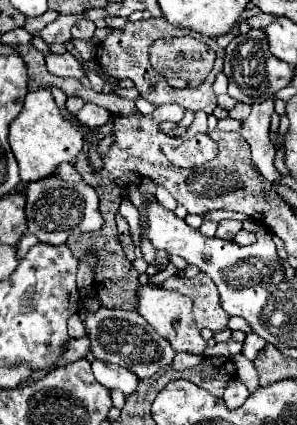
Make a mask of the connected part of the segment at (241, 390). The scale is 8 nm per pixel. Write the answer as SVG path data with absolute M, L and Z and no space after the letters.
M233 377L225 389L225 395L223 395L223 401L227 403L229 409L235 409L235 407L241 407L245 403L245 399L249 397L249 389L243 381L239 381L237 377Z

